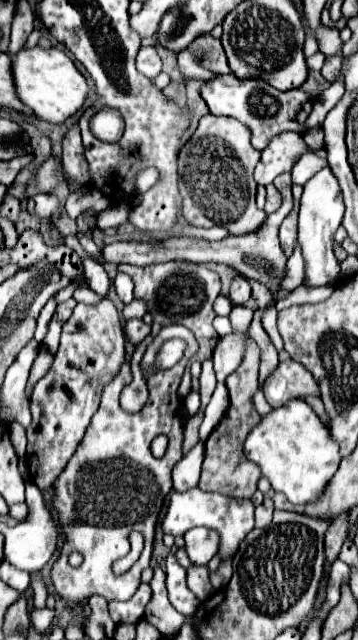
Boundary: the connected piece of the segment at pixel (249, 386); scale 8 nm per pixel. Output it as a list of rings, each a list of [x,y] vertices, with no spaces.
[[[250,340],[242,364],[226,378],[226,388],[230,392],[230,406],[228,406],[224,418],[220,420],[220,424],[212,430],[212,434],[206,440],[202,478],[198,484],[198,488],[204,492],[220,492],[220,494],[226,494],[232,498],[252,498],[252,494],[256,492],[256,484],[262,474],[260,474],[260,468],[244,456],[242,444],[244,444],[248,432],[252,430],[252,424],[258,424],[258,420],[260,420],[260,414],[256,412],[256,408],[252,404],[252,396],[260,388],[258,364],[260,364],[260,350],[256,346],[256,342]]]

